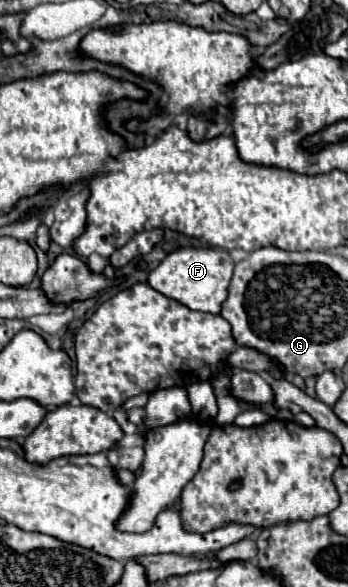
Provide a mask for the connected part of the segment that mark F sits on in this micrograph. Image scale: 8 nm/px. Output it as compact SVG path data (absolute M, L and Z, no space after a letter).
M185 247L169 253L147 277L149 285L169 299L183 303L193 311L207 311L217 315L227 297L227 287L233 275L233 259L225 249Z

